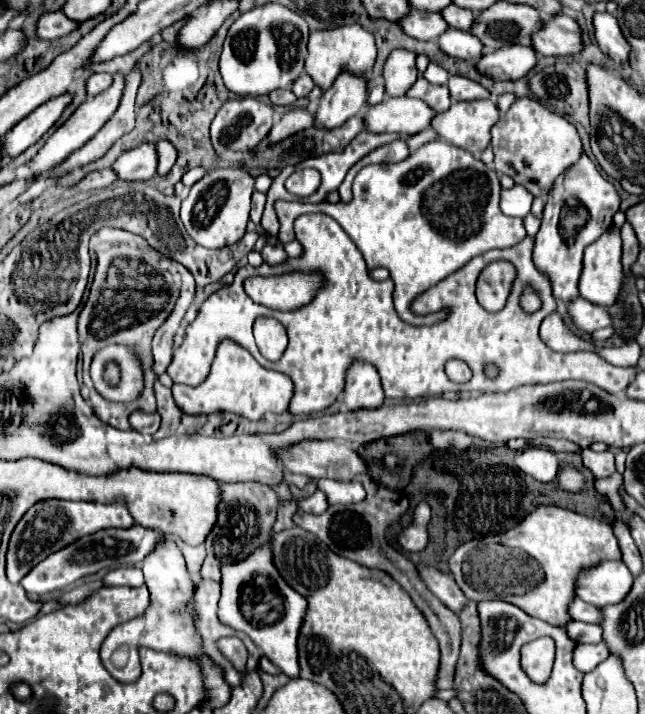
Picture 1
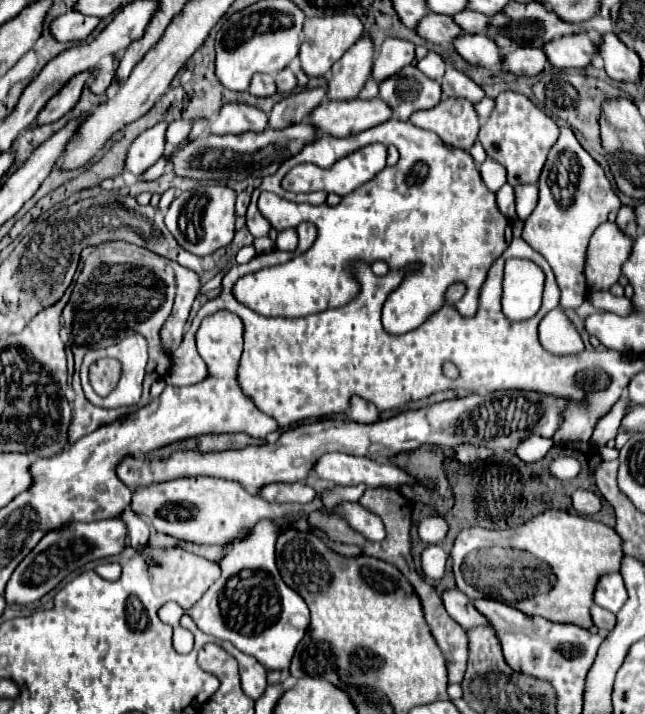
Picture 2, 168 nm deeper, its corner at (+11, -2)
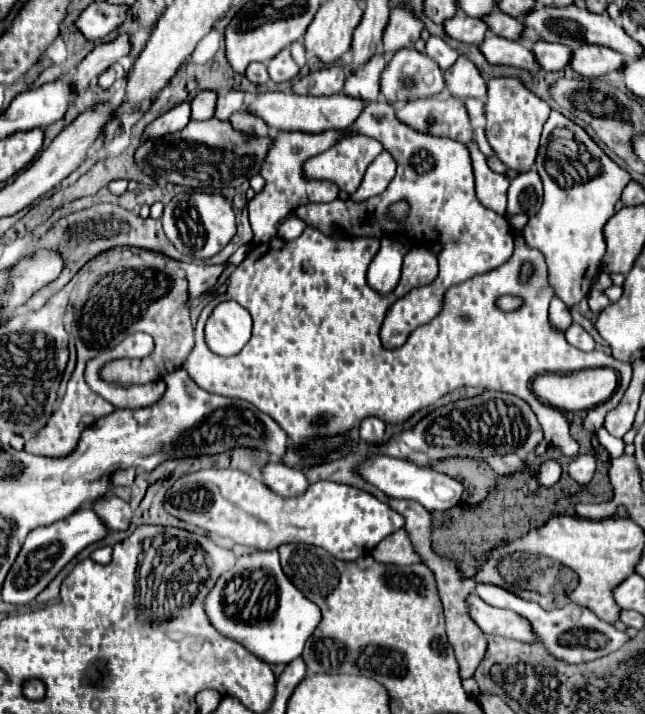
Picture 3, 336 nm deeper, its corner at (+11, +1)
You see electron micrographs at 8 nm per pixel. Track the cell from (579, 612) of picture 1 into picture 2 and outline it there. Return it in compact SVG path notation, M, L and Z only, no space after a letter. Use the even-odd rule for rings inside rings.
M593 605L591 607L591 617L593 617L593 623L595 627L601 631L601 633L609 633L609 629L613 629L613 623L615 623L615 615Z

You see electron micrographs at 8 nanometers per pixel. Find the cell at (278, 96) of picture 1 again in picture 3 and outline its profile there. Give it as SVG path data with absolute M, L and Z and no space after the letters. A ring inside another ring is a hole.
M251 62L245 70L245 76L253 82L253 84L265 84L269 80L267 76L267 66L261 62Z

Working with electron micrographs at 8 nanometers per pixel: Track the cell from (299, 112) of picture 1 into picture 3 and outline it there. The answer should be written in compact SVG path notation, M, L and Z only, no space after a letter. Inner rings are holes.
M331 66L315 70L301 80L295 82L297 94L313 94L313 96L331 96L341 92L343 82L347 78L347 70L343 66Z

